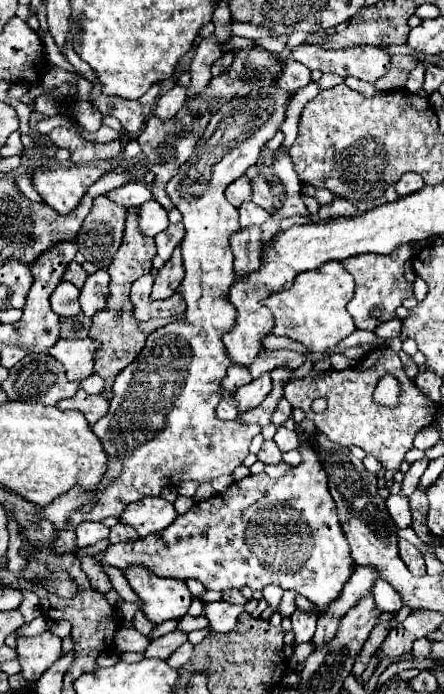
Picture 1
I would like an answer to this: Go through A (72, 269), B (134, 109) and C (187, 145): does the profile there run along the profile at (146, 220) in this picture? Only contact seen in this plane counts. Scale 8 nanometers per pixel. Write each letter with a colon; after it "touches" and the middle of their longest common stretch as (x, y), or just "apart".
A: apart
B: apart
C: touches (161, 204)

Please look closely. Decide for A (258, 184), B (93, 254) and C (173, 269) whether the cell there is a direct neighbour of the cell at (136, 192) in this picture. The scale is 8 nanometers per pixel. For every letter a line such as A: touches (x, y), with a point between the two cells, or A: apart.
A: apart
B: touches (118, 201)
C: apart

